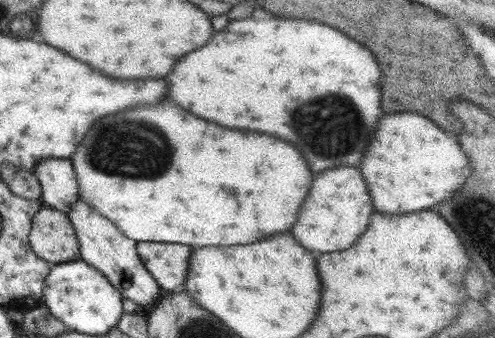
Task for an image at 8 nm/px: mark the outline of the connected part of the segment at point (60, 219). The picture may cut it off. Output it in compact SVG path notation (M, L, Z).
M41 207L31 218L27 239L32 252L46 262L58 264L79 259L78 243L69 218L52 207Z

